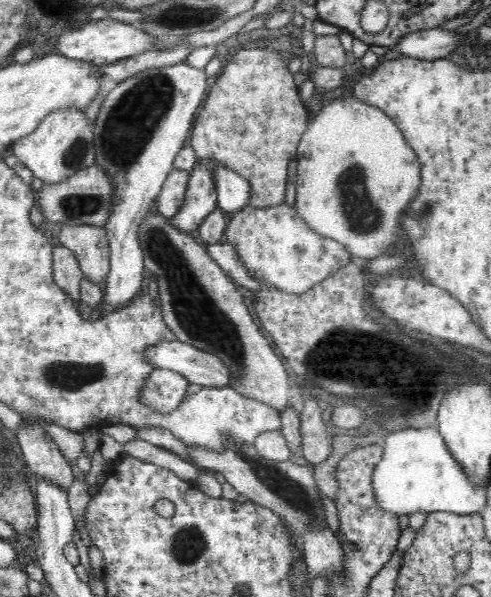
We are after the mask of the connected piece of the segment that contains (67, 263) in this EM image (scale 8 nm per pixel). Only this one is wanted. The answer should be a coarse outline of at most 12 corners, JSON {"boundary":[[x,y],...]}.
{"boundary":[[53,247],[52,277],[80,303],[84,279],[73,251]]}

